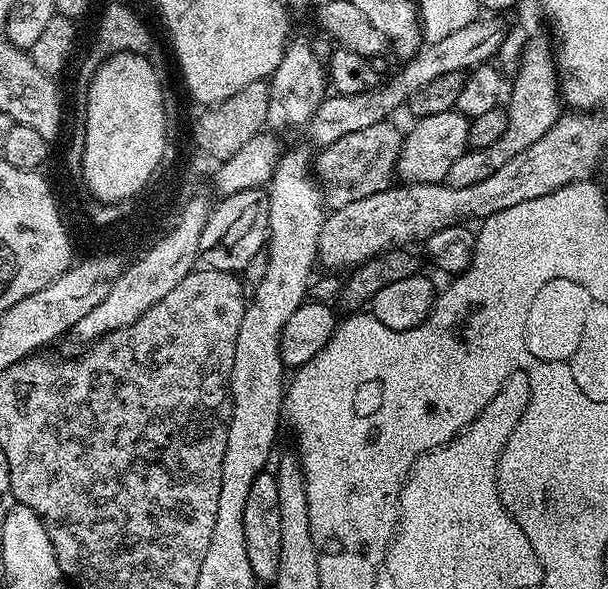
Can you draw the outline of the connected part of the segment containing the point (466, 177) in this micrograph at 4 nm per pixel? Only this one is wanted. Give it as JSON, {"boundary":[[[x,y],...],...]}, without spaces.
{"boundary":[[[529,36],[514,76],[516,78],[513,81],[511,78],[510,92],[506,97],[508,126],[506,131],[502,131],[502,139],[498,139],[498,143],[490,143],[490,147],[468,149],[458,159],[458,163],[450,167],[446,178],[446,184],[450,187],[470,187],[473,183],[494,175],[494,171],[498,171],[498,167],[504,166],[508,160],[514,159],[514,155],[538,143],[538,139],[542,139],[542,135],[546,135],[546,131],[550,131],[550,127],[554,127],[554,123],[562,115],[560,79],[551,44],[547,45],[540,37]]]}

